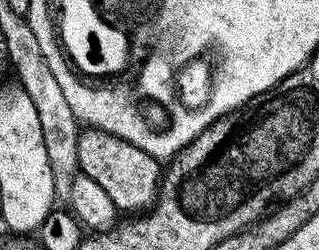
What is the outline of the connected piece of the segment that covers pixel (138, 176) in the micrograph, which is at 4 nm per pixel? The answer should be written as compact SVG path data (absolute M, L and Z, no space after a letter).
M90 126L78 134L78 170L96 182L112 198L114 207L122 214L138 214L149 209L158 198L163 165L155 156L144 154L126 140Z

